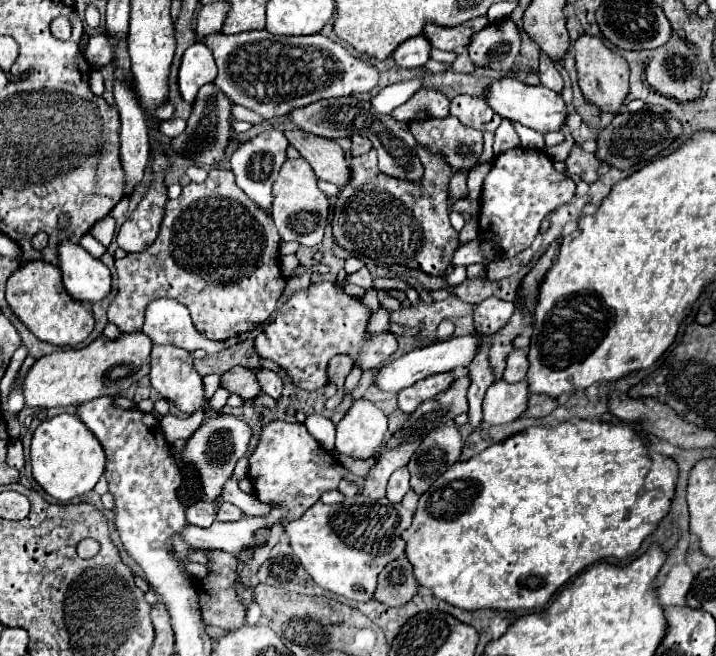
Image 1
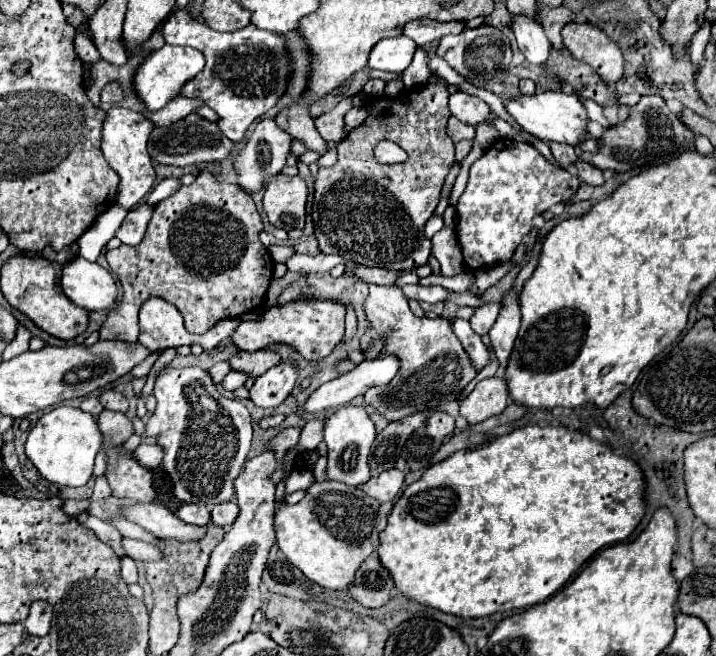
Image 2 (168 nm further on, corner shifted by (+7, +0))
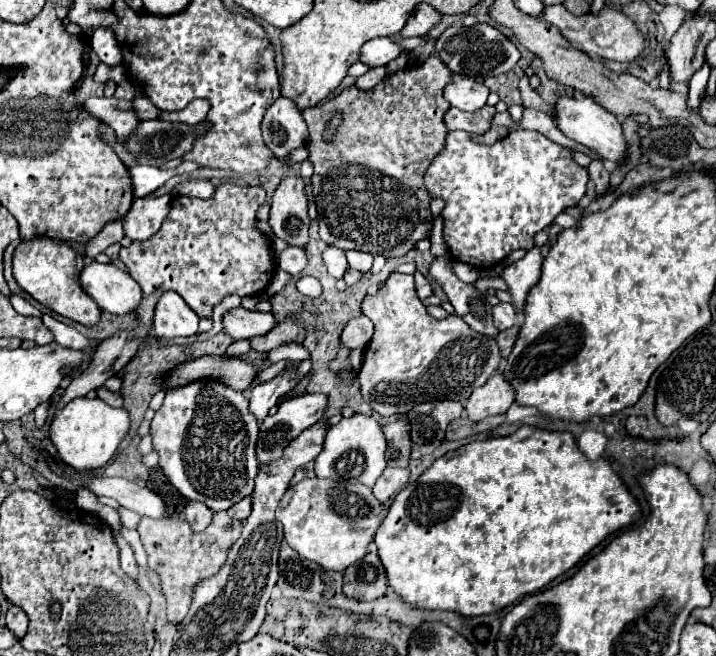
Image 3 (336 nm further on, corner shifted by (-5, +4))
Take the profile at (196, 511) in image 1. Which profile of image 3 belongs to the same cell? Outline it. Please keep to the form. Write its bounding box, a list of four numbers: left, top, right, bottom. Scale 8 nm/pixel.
[184,503,212,531]

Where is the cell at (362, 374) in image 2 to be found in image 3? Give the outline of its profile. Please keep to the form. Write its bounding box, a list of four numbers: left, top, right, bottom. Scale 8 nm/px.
[256,393,326,467]

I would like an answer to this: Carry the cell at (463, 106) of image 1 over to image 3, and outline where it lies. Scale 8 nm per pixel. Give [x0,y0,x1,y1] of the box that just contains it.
[442,77,490,111]

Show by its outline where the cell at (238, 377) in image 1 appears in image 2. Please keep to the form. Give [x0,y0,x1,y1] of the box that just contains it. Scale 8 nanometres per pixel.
[228,349,280,379]

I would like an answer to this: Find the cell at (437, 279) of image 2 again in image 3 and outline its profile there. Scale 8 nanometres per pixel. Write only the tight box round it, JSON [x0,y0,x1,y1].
[500,247,542,307]

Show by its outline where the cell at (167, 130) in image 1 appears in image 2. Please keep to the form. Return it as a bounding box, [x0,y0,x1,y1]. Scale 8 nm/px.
[102,107,156,209]

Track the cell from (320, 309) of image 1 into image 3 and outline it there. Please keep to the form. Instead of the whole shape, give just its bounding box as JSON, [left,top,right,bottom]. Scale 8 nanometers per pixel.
[222,307,276,339]

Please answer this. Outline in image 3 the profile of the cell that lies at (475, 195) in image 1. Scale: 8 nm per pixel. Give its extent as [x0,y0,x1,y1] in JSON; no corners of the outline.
[453,261,480,283]

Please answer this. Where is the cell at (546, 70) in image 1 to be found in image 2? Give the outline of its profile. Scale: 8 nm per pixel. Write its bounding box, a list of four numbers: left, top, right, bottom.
[512,15,550,65]

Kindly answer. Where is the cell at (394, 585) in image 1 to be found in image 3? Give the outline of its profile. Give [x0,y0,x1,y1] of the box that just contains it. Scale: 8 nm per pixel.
[342,549,388,601]

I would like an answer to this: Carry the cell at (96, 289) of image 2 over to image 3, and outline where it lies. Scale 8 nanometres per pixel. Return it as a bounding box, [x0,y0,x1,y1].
[80,261,142,315]

